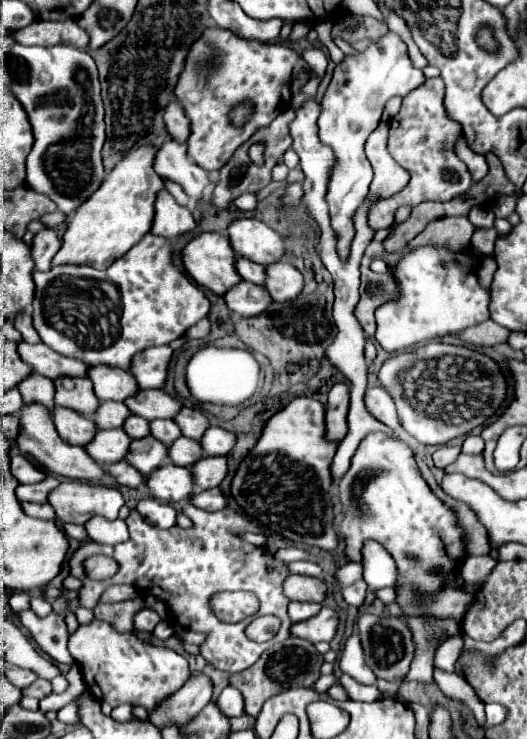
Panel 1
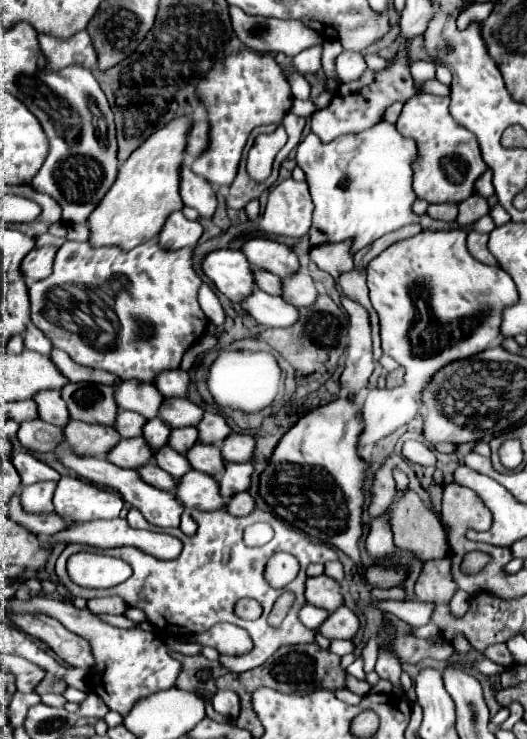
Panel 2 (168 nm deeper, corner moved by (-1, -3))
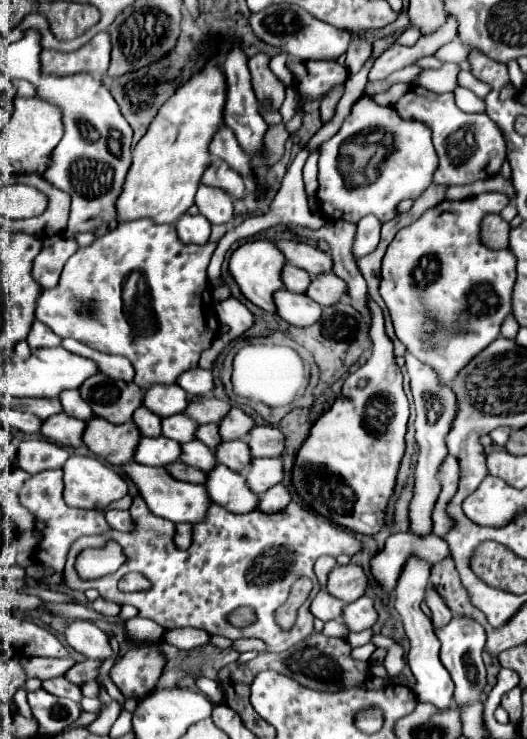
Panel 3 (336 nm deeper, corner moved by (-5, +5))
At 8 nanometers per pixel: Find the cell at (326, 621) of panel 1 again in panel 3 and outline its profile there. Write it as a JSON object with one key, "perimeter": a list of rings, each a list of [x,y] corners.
{"perimeter":[[[360,597],[344,607],[342,621],[350,631],[364,631],[376,623],[378,615],[374,609],[374,601],[370,597]]]}

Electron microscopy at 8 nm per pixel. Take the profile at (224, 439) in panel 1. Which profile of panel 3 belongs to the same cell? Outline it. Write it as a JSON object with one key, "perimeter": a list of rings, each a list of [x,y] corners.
{"perimeter":[[[256,425],[248,433],[246,443],[252,457],[278,457],[284,449],[284,435],[272,425]]]}

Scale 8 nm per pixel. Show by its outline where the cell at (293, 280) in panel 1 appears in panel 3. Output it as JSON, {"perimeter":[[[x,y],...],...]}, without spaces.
{"perimeter":[[[332,271],[320,273],[312,277],[312,285],[306,289],[306,297],[312,297],[312,301],[320,305],[334,305],[338,303],[340,295],[346,291],[346,283],[336,277]]]}

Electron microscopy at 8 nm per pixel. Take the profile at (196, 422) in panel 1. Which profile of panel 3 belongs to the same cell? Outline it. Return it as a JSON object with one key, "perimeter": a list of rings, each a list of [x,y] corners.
{"perimeter":[[[232,407],[232,409],[228,411],[228,415],[218,423],[222,441],[228,441],[228,439],[244,439],[252,427],[254,427],[252,417],[248,417],[248,415],[246,415],[242,409],[238,409],[238,407]]]}

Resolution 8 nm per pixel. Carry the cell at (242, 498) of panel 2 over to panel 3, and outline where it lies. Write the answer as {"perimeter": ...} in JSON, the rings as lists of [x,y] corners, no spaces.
{"perimeter":[[[276,485],[268,493],[260,495],[258,509],[262,509],[262,511],[280,511],[288,503],[290,503],[290,491],[286,487],[282,487],[282,485]]]}

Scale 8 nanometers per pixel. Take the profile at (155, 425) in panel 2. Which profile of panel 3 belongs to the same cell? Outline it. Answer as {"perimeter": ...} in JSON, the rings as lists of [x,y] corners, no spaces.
{"perimeter":[[[176,413],[172,417],[162,419],[162,435],[168,439],[174,439],[178,443],[192,441],[194,431],[196,431],[196,421],[192,423],[192,419],[184,413]]]}

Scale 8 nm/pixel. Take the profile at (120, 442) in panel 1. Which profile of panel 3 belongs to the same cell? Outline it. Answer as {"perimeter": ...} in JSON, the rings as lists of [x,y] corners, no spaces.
{"perimeter":[[[142,437],[136,445],[134,461],[142,465],[164,467],[180,457],[180,443],[166,437]]]}

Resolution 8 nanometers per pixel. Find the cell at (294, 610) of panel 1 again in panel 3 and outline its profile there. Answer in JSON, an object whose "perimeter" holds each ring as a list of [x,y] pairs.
{"perimeter":[[[324,589],[314,597],[312,605],[310,605],[310,613],[316,617],[316,619],[322,619],[322,621],[332,621],[332,619],[340,619],[342,615],[342,607],[344,603],[332,595],[328,595]]]}

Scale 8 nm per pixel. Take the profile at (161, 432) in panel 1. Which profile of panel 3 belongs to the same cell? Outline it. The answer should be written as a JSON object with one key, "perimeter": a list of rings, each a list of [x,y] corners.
{"perimeter":[[[206,423],[206,425],[198,425],[196,429],[196,439],[202,441],[204,445],[208,445],[210,449],[216,447],[220,443],[220,435],[218,435],[218,425]]]}

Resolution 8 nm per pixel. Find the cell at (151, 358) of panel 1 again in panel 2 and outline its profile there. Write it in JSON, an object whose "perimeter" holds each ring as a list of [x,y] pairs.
{"perimeter":[[[182,369],[160,373],[160,377],[156,377],[156,387],[164,397],[186,397],[190,387],[190,375]]]}

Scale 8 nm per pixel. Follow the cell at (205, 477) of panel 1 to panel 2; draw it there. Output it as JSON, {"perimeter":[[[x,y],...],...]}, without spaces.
{"perimeter":[[[228,463],[224,475],[218,475],[220,493],[224,499],[232,499],[236,493],[248,491],[252,485],[252,471],[250,463]]]}

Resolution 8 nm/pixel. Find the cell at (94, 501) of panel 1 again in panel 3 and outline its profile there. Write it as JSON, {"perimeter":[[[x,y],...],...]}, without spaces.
{"perimeter":[[[72,455],[66,465],[64,465],[64,501],[72,507],[80,507],[80,509],[108,509],[108,505],[112,501],[122,499],[128,493],[126,489],[126,479],[106,467],[104,463],[100,463],[94,457],[78,457]]]}

